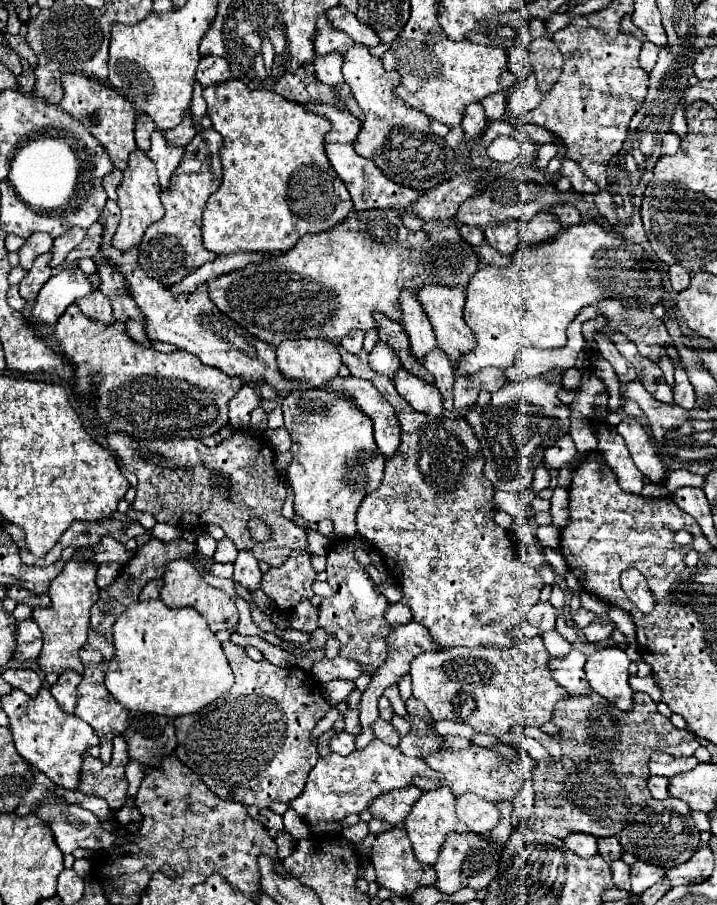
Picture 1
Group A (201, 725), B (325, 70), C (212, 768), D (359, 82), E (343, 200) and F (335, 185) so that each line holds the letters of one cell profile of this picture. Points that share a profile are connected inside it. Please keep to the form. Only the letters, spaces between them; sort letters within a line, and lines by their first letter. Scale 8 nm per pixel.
A C
B
D
E F

